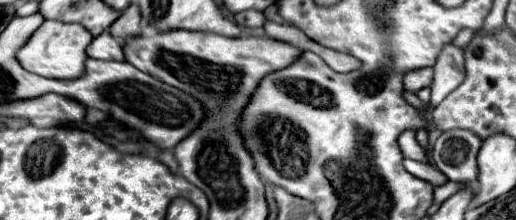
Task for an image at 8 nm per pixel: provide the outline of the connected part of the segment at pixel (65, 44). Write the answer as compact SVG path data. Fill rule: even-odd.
M45 20L39 32L31 36L31 40L19 50L21 62L27 66L27 70L54 79L75 79L85 71L84 62L87 44L93 40L93 36L81 26L81 24L63 24L55 20Z

